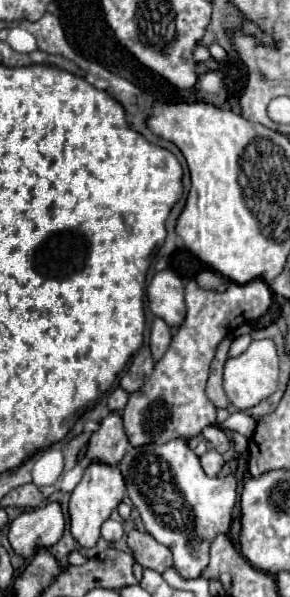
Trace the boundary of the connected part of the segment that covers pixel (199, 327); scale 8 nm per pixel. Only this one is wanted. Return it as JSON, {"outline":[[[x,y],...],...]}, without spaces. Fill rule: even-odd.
{"outline":[[[255,278],[247,284],[231,284],[225,292],[199,290],[191,280],[185,286],[185,306],[187,316],[165,356],[155,364],[155,370],[137,392],[129,396],[125,410],[121,412],[123,424],[133,446],[143,446],[147,442],[169,442],[171,438],[193,438],[205,426],[217,424],[215,406],[205,396],[205,384],[209,378],[209,366],[215,356],[219,342],[231,334],[239,324],[255,320],[267,312],[273,294],[269,286]]]}

